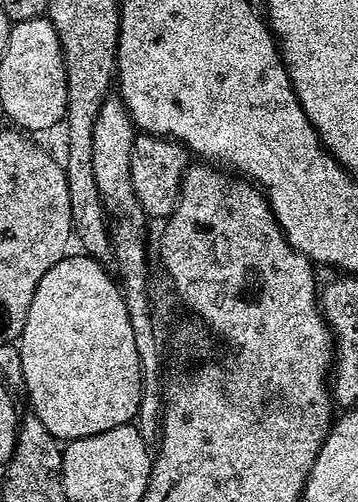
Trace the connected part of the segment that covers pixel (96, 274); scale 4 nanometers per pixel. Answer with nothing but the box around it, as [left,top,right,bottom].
[18,255,142,443]

